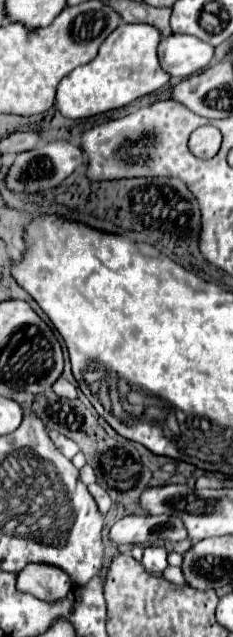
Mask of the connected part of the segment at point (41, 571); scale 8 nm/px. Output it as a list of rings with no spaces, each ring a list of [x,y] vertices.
[[[26,565],[26,569],[18,575],[16,587],[18,591],[30,593],[46,603],[60,601],[72,591],[66,573],[54,569],[52,565]]]

